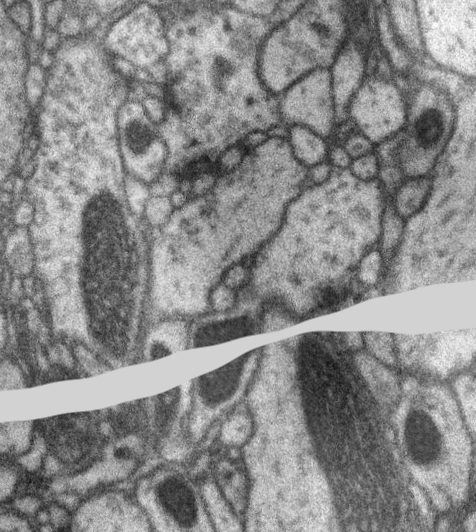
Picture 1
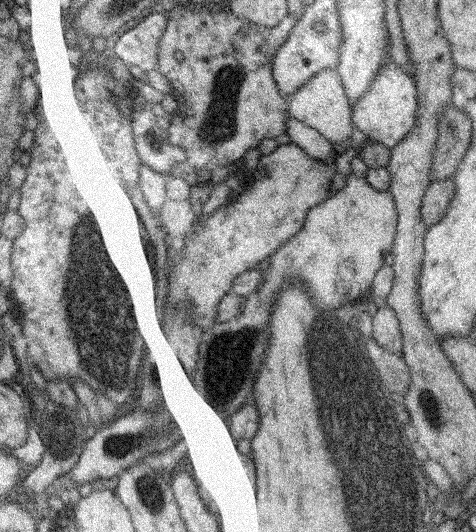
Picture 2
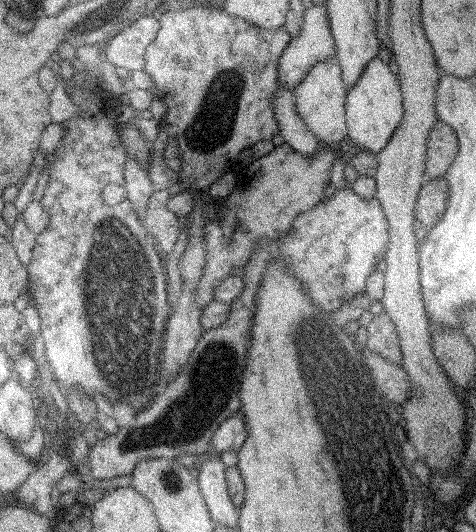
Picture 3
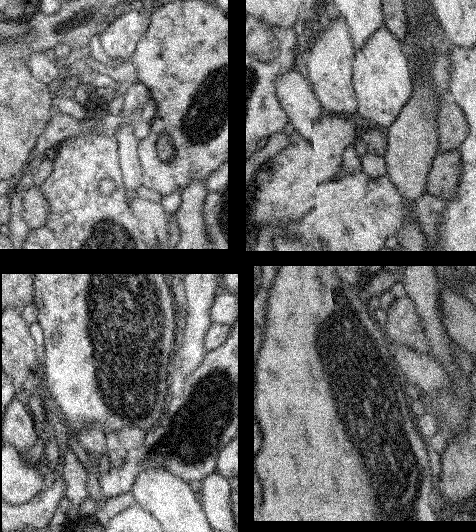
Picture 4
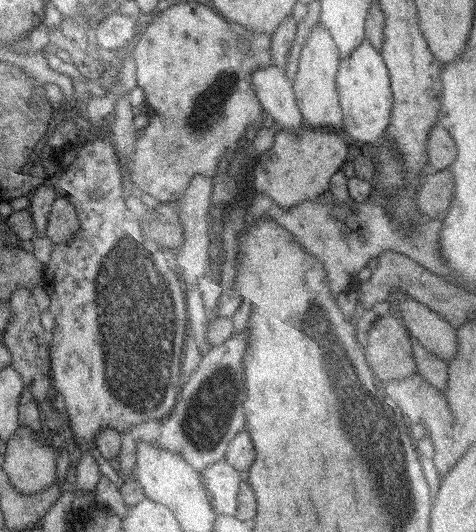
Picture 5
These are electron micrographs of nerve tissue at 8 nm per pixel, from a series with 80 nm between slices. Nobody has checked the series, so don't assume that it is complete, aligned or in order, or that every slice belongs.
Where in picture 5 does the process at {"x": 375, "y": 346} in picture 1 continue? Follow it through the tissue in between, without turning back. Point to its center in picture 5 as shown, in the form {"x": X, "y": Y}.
{"x": 388, "y": 351}

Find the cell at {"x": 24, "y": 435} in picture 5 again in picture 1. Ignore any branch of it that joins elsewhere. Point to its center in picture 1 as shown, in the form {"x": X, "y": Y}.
{"x": 0, "y": 486}

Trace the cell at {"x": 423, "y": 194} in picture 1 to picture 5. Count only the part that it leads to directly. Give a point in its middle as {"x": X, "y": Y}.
{"x": 434, "y": 193}

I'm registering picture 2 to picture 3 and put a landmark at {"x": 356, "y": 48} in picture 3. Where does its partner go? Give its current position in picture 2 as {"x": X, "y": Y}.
{"x": 362, "y": 46}

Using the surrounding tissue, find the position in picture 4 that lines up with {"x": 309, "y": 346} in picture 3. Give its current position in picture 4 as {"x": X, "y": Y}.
{"x": 326, "y": 344}

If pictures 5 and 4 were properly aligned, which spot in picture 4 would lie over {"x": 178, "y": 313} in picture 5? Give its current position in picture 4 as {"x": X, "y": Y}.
{"x": 169, "y": 324}

